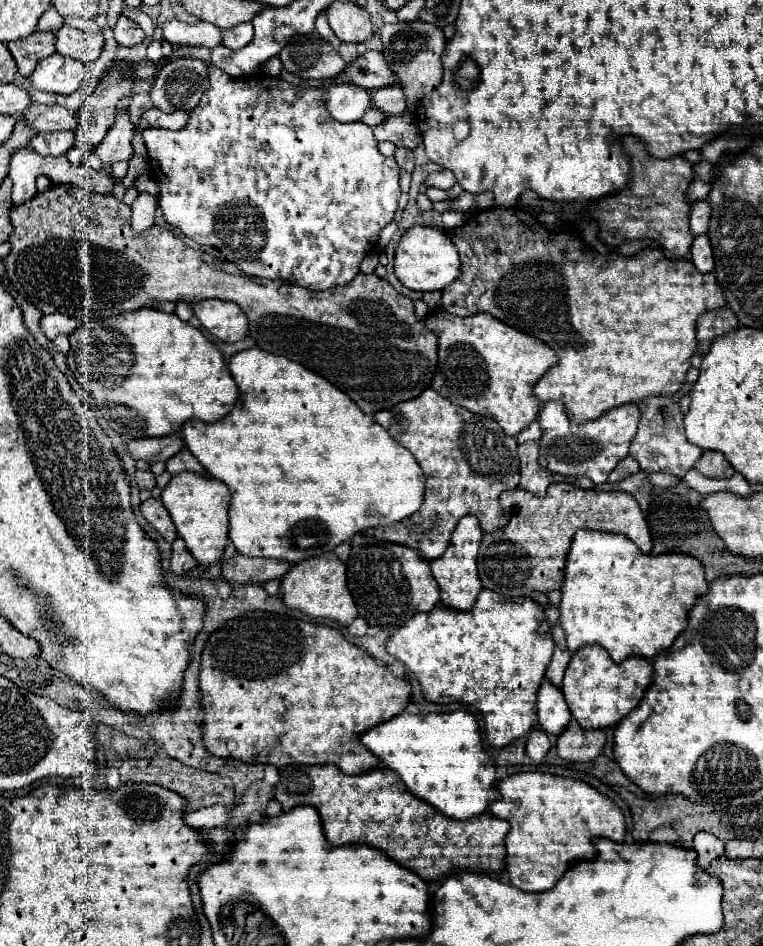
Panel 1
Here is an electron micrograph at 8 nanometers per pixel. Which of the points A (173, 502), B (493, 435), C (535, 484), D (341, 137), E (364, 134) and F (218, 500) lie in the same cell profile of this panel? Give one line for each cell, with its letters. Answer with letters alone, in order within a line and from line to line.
A F
B
C
D E

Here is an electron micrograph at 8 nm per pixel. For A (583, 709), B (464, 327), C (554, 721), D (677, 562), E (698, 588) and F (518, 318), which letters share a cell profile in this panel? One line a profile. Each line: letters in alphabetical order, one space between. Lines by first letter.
A
B
C
D E
F

